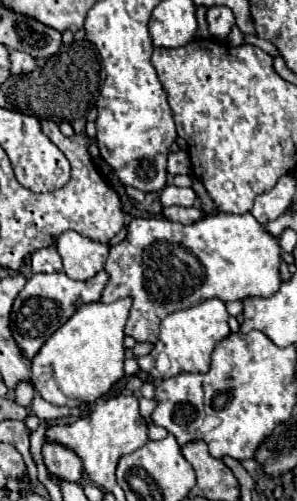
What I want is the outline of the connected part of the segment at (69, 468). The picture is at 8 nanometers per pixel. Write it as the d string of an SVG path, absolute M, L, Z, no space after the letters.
M45 443L43 445L43 463L49 473L53 473L65 481L71 481L71 483L81 481L81 475L83 475L81 459L73 451L65 449L63 445Z

